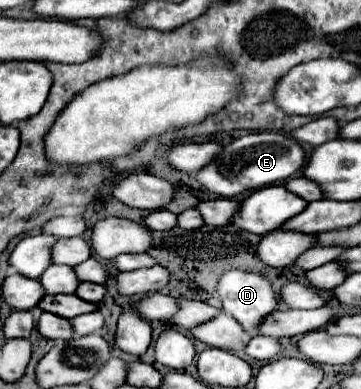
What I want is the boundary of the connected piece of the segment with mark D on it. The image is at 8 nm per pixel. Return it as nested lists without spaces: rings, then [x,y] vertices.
[[[228,270],[220,276],[216,292],[222,298],[224,312],[234,316],[246,332],[254,332],[266,314],[278,310],[278,298],[272,284],[260,274]]]

